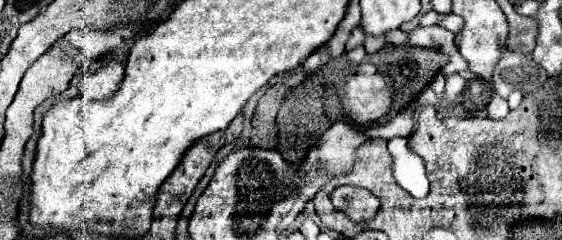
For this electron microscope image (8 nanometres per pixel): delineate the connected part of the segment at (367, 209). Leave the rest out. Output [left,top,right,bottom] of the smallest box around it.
[353,189,379,221]

